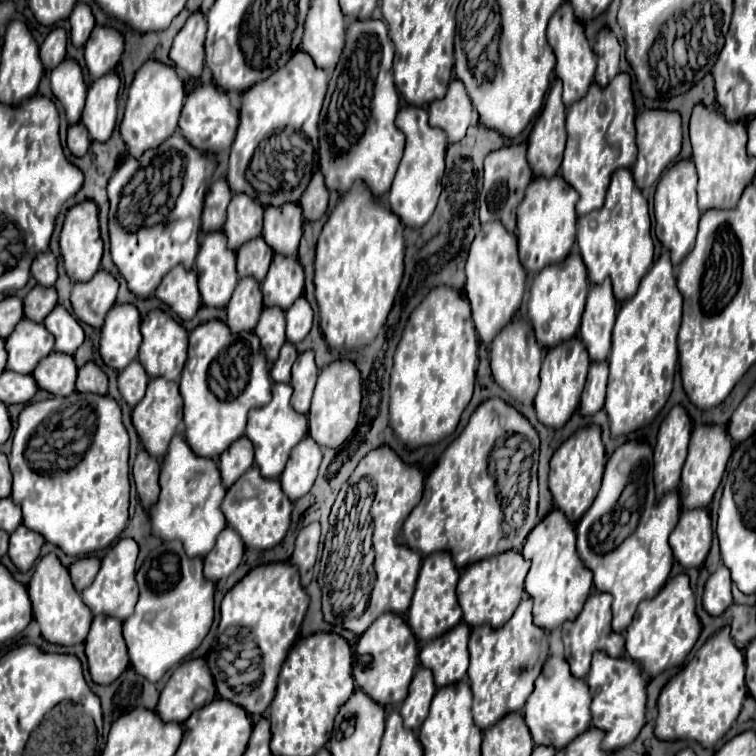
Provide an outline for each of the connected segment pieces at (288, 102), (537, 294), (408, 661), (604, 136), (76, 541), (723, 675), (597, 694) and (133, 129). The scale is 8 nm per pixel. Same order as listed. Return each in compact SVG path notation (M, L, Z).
M297 50L283 68L279 68L269 76L269 80L263 80L261 84L253 84L249 92L241 94L239 128L229 154L229 172L227 172L227 182L233 192L249 192L249 184L245 184L245 168L249 166L253 152L257 150L261 140L269 138L273 132L285 126L302 130L307 140L311 140L318 150L318 123L321 104L327 92L327 80L329 80L327 72L323 68L317 68L307 52Z
M571 252L565 260L545 266L535 276L531 284L531 298L529 298L529 320L533 324L537 342L543 348L553 348L561 340L569 340L577 334L587 290L589 290L589 276L579 252Z
M385 612L361 636L355 646L353 678L357 686L381 706L397 706L407 696L407 686L419 664L419 644L403 616Z
M619 72L605 88L591 84L585 100L577 100L567 110L567 148L561 162L561 176L579 192L577 216L585 216L603 206L611 174L617 168L629 168L637 158L635 144L635 106L629 74Z
M73 392L71 396L53 396L41 402L29 402L23 406L19 420L17 420L17 428L13 432L13 444L11 444L11 454L9 454L9 468L13 474L13 492L11 498L15 504L21 506L23 512L23 524L35 532L39 532L41 536L45 536L47 542L59 546L65 554L69 556L85 556L89 552L107 548L127 526L129 520L129 434L123 426L121 420L121 408L119 404L107 394L107 396L97 396L97 394L83 394L83 392Z
M723 626L713 636L709 636L707 642L697 650L693 660L663 686L657 700L659 714L655 720L655 736L659 740L697 740L705 748L713 748L715 742L725 736L725 732L731 728L731 724L739 716L745 696L747 696L745 656L743 656L743 650L737 648L735 640L731 638L729 628Z
M605 652L593 654L593 664L587 674L587 686L593 696L591 724L607 732L603 738L603 750L615 752L615 750L631 744L637 738L641 726L645 724L647 682L649 680L645 680L645 676L641 676L641 668L637 668L637 664L633 664L633 660L629 660L627 656L611 658Z
M147 60L137 70L129 86L127 108L121 122L121 136L127 144L129 154L141 156L141 152L145 152L147 148L157 148L165 138L169 138L177 128L183 102L185 102L185 88L177 70L163 62Z

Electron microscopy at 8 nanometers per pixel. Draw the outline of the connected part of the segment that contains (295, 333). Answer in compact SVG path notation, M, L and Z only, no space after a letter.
M299 296L293 302L293 308L285 310L285 318L287 318L287 340L291 344L301 342L309 334L313 322L313 310L305 300L305 296Z

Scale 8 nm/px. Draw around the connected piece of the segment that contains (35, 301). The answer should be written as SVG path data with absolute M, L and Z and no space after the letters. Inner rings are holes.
M35 286L35 288L31 288L31 292L23 300L25 316L33 322L43 322L45 316L55 308L55 304L57 304L55 288Z

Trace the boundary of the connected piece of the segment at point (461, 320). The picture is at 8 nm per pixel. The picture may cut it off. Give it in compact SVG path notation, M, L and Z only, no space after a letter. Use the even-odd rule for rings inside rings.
M451 286L433 288L421 300L421 304L411 312L393 356L389 398L391 428L407 446L419 448L423 444L435 444L437 440L449 436L457 428L459 416L473 396L475 370L479 362L477 344L479 344L479 336L471 320L469 302L461 292L457 292Z

